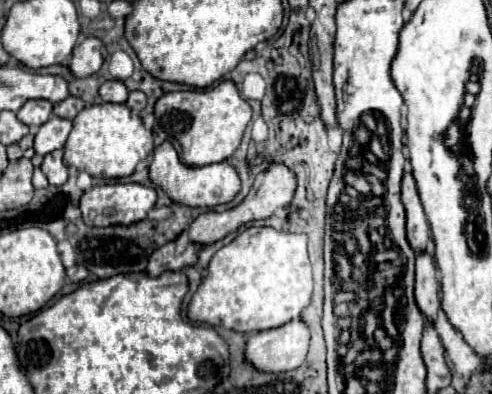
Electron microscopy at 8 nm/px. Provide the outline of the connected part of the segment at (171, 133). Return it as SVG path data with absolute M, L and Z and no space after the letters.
M226 79L212 89L204 91L178 91L166 93L154 107L156 131L164 131L166 139L176 147L180 161L192 167L226 161L240 145L244 129L252 117L252 107L238 93L234 81Z

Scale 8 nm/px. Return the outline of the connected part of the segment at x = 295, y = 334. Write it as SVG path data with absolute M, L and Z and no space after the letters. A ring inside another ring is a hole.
M292 319L282 327L248 335L246 359L258 371L268 373L290 371L304 363L308 343L310 343L308 325L304 325L302 319Z

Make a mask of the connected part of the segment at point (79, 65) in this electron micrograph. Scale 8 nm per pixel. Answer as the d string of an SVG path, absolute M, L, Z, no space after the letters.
M86 37L72 53L70 69L76 77L88 77L100 71L104 63L104 43L98 37Z

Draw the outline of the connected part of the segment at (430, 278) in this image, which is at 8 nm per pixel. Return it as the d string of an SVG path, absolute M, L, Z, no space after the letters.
M428 251L416 253L416 303L428 321L436 321L440 309L440 283L436 279L436 265Z

